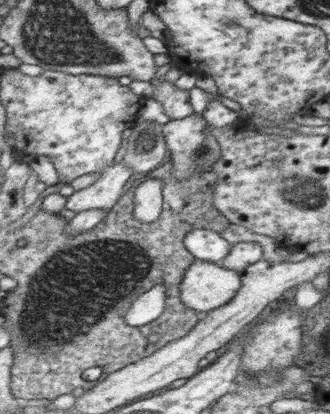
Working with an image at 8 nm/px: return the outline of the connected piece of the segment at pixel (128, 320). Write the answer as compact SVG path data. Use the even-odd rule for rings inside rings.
M164 283L154 285L132 303L126 311L125 323L130 326L144 326L156 320L167 311L167 286Z

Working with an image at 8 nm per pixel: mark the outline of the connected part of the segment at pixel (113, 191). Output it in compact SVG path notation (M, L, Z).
M124 161L110 165L102 171L94 184L68 197L65 208L77 213L92 209L104 209L110 212L124 196L124 186L133 173L133 168Z

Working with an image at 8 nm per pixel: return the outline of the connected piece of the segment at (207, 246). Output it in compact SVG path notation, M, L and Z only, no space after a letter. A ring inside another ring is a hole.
M204 228L188 232L183 243L196 259L214 263L220 263L232 247L219 232Z

